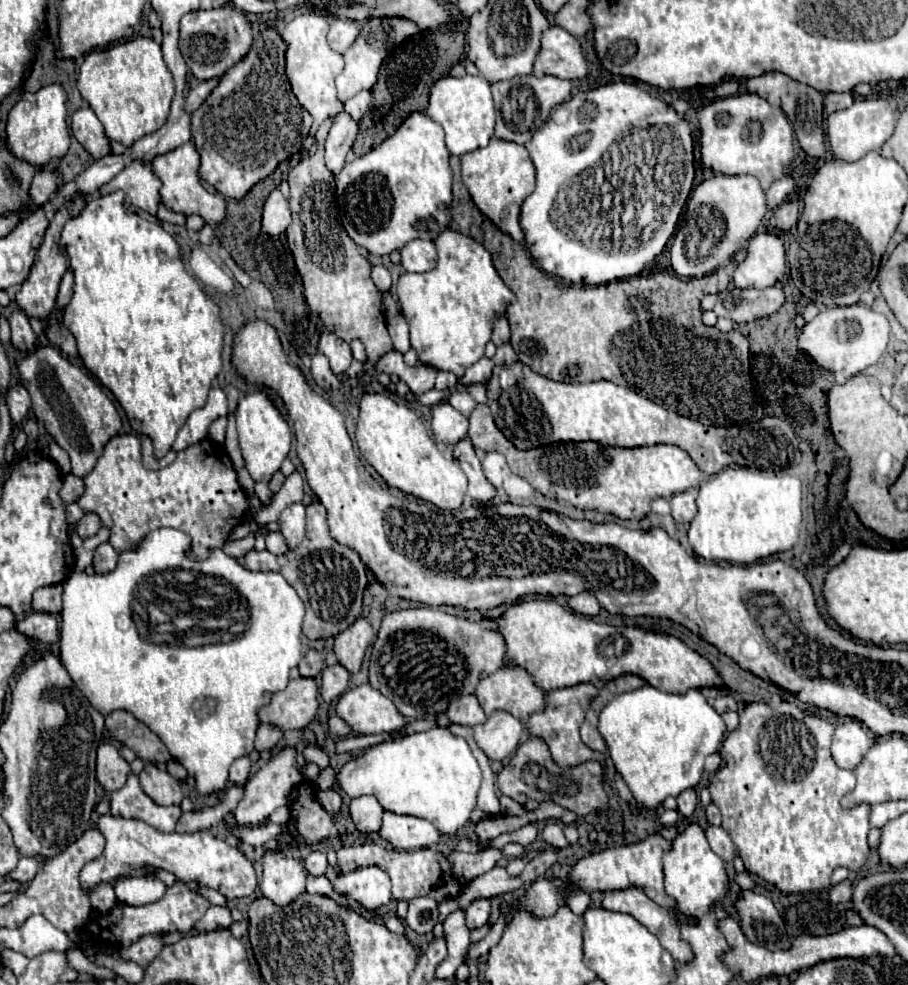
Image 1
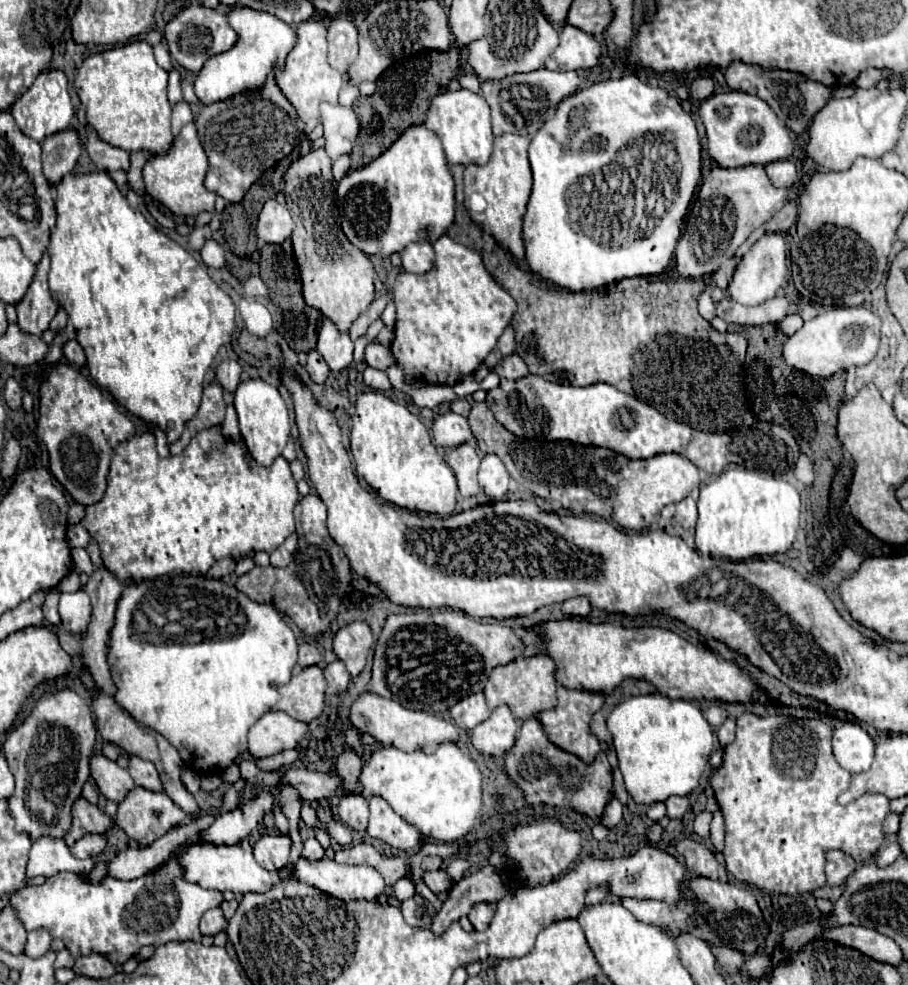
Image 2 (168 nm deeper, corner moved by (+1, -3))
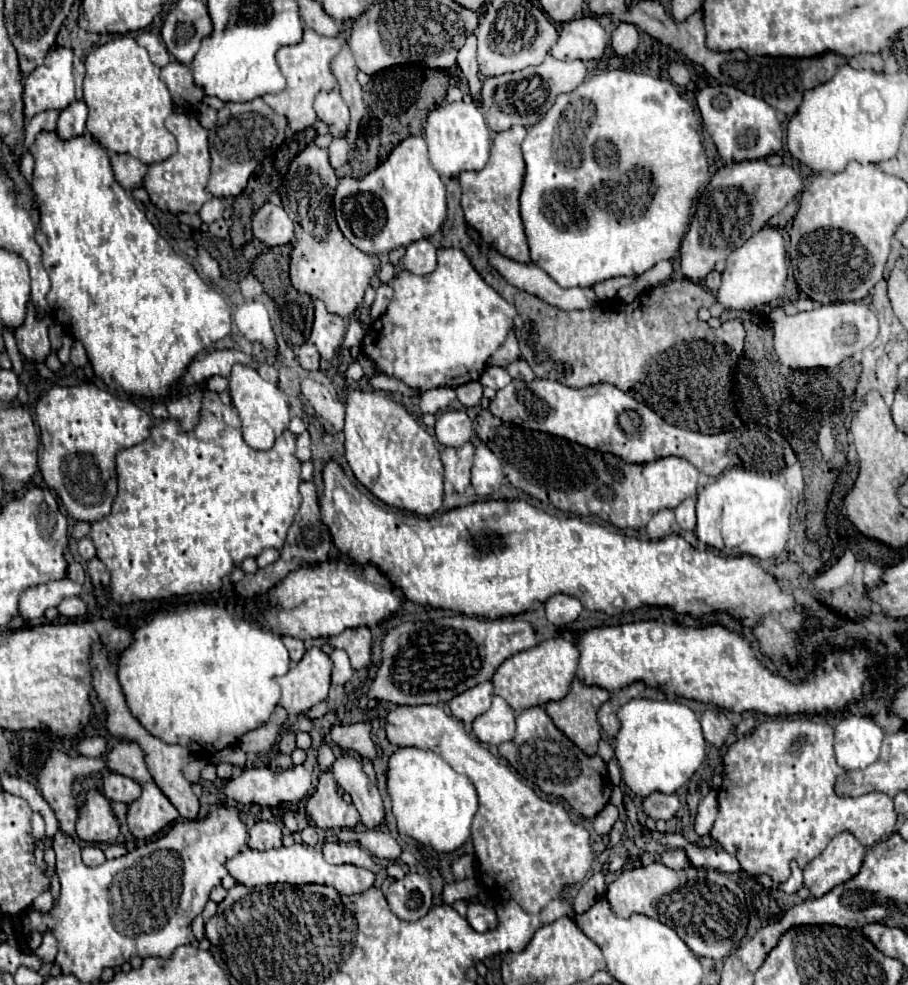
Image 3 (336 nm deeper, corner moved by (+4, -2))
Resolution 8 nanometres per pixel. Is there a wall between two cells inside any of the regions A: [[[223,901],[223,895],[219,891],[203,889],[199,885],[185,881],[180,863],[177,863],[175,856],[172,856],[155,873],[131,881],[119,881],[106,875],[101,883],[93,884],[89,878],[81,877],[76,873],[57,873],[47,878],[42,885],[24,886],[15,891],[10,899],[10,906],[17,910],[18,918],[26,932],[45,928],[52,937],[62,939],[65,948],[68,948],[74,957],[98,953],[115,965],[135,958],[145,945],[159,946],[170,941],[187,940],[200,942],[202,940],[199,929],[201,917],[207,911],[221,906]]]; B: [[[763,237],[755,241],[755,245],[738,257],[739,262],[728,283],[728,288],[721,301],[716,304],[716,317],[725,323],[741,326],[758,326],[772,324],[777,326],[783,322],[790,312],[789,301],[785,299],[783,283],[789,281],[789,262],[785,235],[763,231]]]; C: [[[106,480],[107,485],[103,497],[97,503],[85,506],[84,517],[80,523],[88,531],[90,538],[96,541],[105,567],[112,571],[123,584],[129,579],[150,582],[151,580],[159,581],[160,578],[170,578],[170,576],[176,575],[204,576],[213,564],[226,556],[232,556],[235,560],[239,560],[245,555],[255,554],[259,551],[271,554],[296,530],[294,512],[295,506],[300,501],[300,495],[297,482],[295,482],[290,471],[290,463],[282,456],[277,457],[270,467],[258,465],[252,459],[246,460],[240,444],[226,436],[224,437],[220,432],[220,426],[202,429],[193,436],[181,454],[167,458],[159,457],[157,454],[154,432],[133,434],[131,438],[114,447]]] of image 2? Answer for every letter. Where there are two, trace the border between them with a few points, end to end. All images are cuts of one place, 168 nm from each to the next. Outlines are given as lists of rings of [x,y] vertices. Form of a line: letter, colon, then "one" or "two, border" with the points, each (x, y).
A: one
B: two, border (782, 291), (780, 290), (770, 298), (754, 305), (738, 302), (725, 293)
C: one

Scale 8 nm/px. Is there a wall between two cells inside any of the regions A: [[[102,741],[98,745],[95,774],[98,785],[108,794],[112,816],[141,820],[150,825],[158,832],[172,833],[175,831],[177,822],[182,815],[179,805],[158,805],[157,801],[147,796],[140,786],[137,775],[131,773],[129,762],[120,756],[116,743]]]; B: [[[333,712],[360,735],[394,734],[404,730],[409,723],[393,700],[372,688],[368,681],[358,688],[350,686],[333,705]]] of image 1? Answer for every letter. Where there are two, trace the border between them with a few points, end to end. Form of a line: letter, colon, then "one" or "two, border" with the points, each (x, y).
A: two, border (130, 772), (123, 785), (108, 794)
B: one

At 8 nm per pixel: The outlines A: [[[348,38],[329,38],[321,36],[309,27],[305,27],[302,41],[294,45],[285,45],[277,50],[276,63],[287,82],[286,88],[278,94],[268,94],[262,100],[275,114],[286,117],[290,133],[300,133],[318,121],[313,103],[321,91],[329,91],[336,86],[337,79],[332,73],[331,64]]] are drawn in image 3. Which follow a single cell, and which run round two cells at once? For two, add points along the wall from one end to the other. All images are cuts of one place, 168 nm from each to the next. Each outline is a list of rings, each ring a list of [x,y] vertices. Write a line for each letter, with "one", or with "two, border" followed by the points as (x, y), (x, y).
A: one

